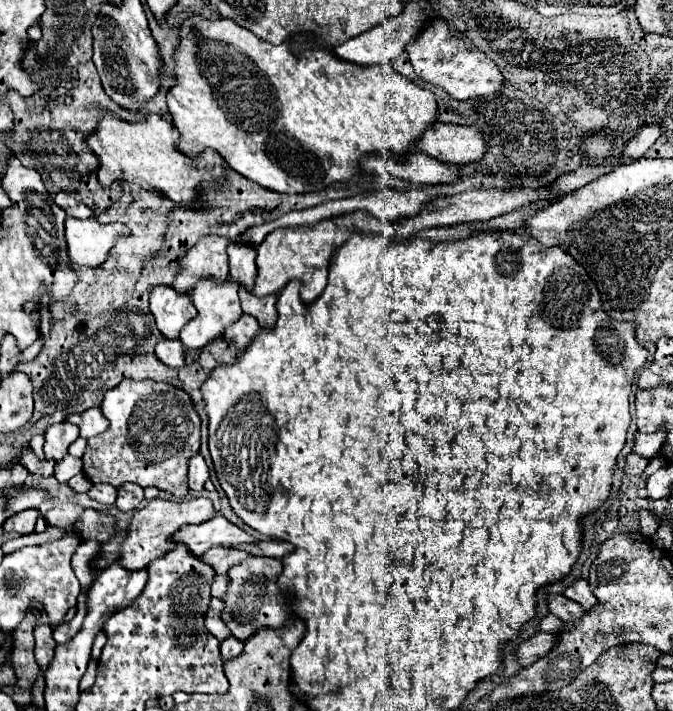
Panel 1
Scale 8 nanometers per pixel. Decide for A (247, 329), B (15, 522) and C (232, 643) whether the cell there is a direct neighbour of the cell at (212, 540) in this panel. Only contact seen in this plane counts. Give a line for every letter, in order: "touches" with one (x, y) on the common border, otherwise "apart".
A: apart
B: apart
C: apart

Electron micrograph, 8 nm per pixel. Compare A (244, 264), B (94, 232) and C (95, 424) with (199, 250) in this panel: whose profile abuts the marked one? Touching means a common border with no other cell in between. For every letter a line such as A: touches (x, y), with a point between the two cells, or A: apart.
A: touches (227, 256)
B: apart
C: apart

